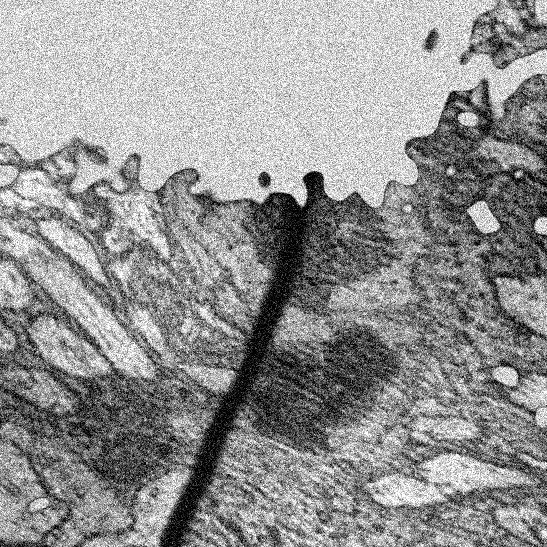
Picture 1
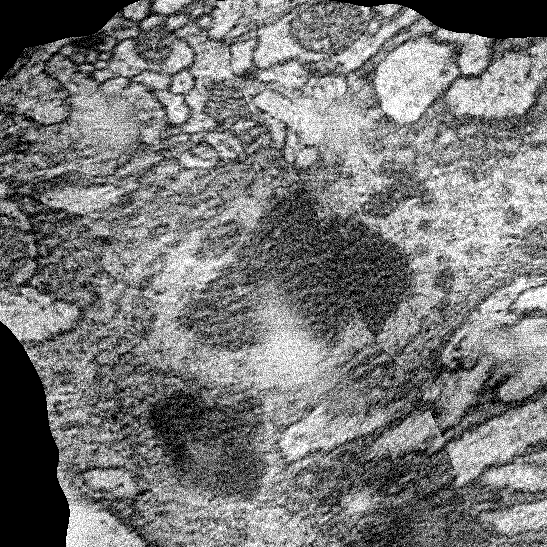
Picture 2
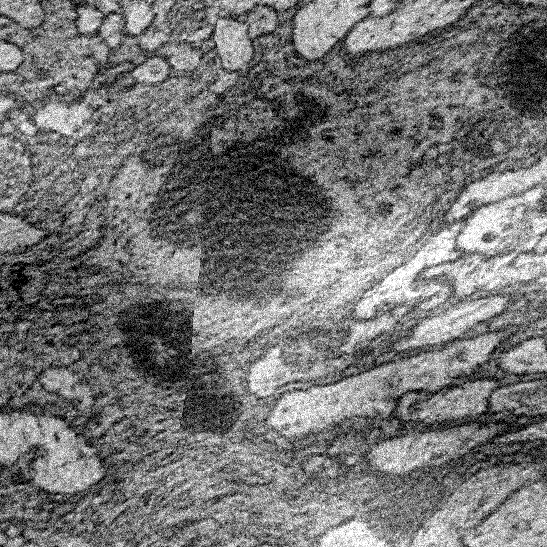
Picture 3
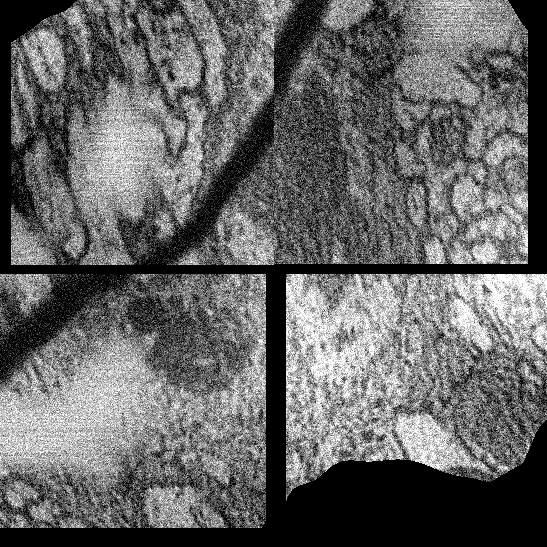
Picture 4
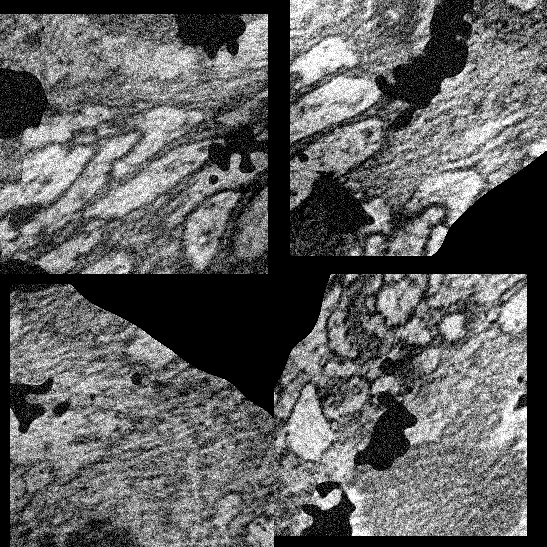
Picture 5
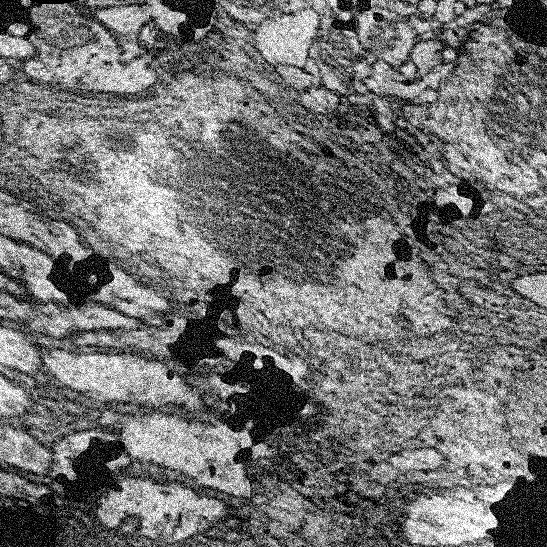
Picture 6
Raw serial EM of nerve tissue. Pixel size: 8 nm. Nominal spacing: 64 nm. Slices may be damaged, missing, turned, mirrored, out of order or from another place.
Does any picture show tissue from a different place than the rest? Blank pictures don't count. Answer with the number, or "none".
none

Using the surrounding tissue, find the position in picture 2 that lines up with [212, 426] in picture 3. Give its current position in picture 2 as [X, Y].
[238, 488]

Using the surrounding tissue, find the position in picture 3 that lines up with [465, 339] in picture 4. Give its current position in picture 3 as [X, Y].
[59, 136]

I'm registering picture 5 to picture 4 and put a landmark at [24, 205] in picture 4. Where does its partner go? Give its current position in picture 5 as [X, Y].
[211, 265]

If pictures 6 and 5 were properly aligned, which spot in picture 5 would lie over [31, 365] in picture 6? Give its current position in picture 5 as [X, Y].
[119, 216]

